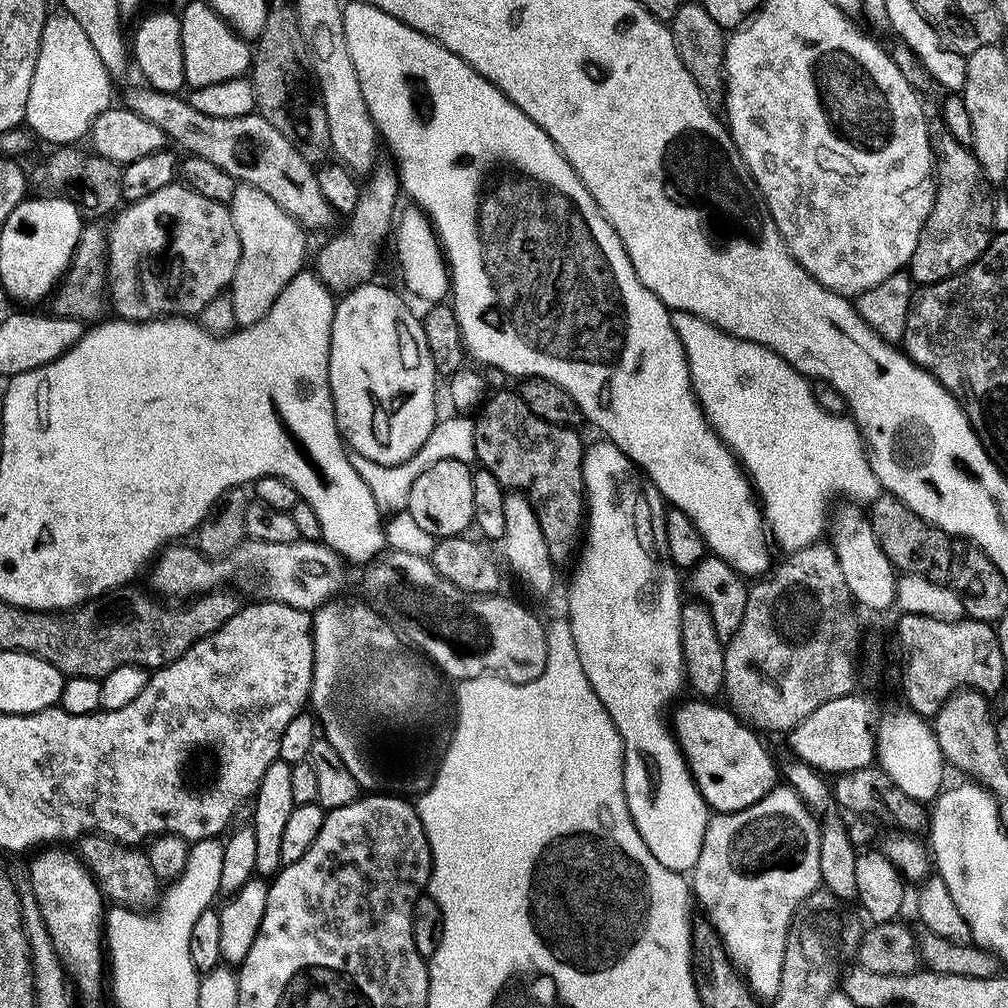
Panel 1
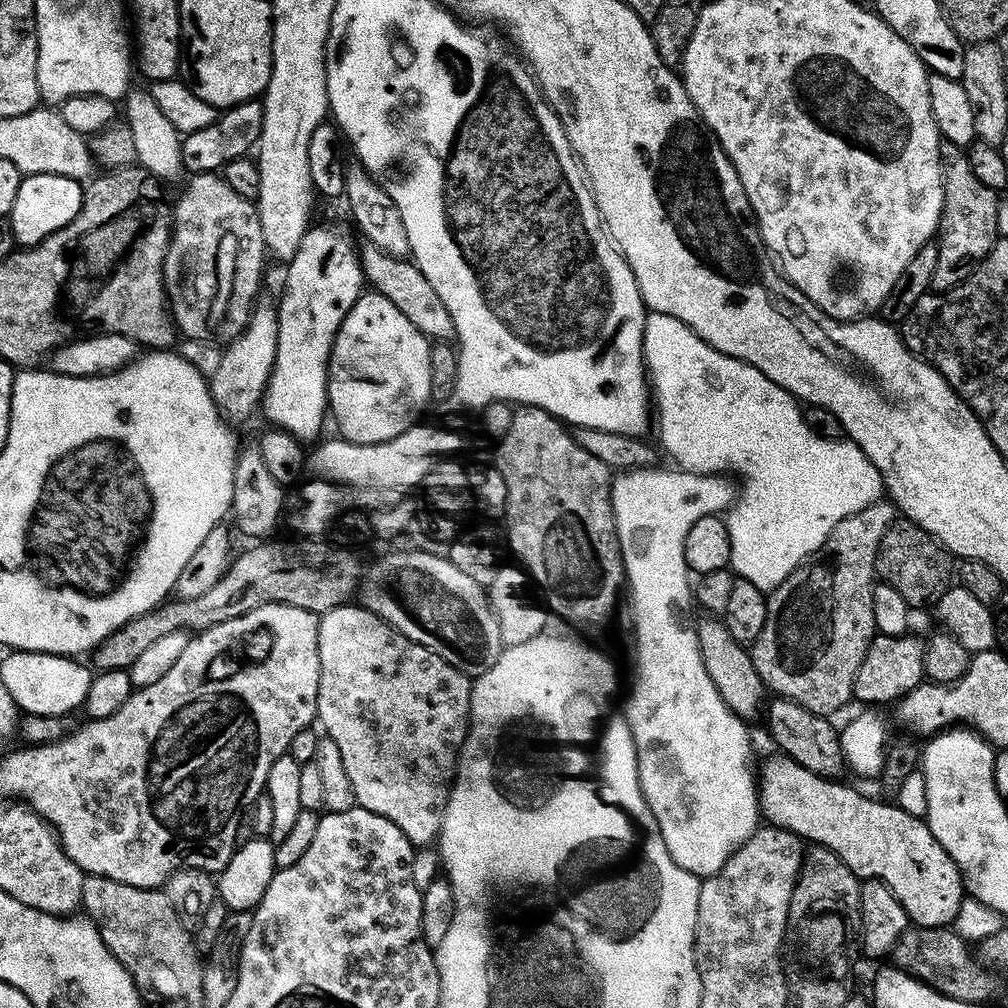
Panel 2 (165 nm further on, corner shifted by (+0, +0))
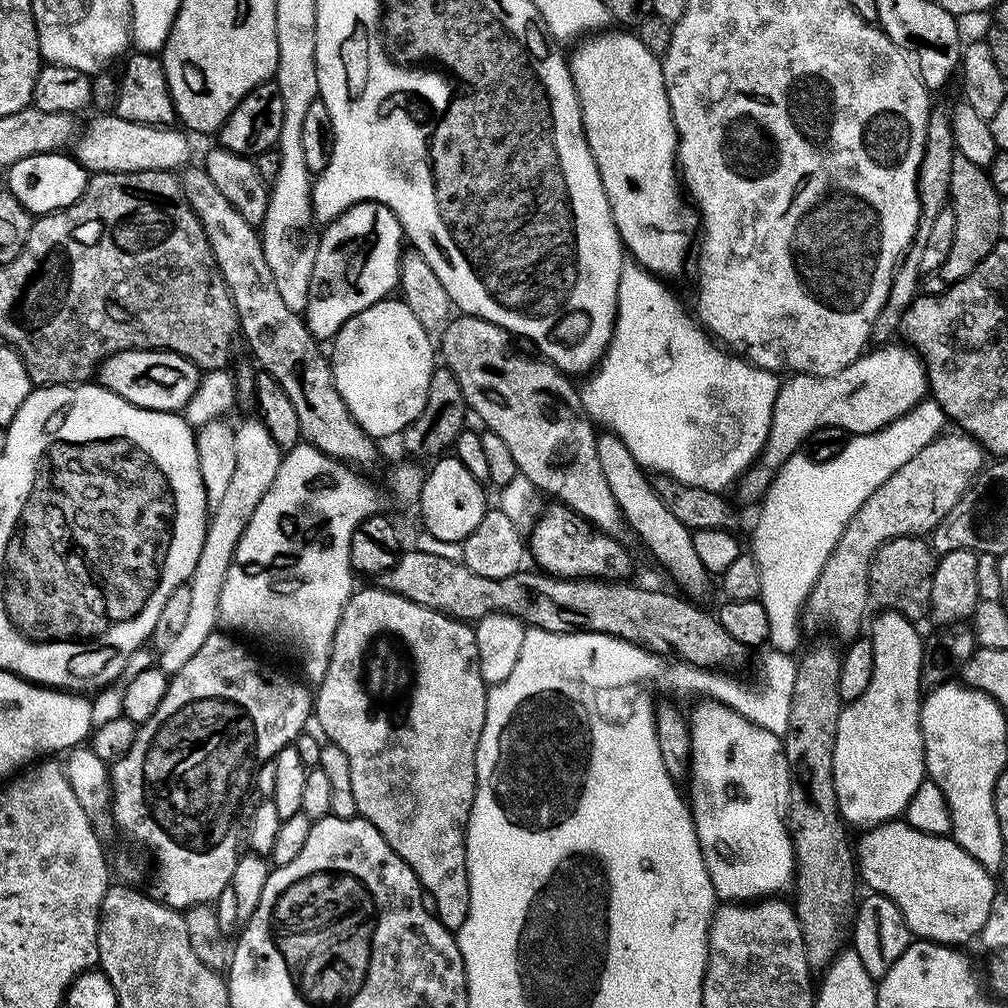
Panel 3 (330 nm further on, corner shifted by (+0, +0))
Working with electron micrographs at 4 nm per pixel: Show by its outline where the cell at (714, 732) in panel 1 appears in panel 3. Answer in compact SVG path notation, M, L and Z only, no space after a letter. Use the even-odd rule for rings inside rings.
M903 818L887 820L863 833L864 836L854 848L858 857L858 876L861 881L869 884L873 893L890 898L898 910L902 910L902 918L906 918L906 926L912 931L913 937L931 940L949 946L963 945L963 940L979 937L986 917L990 914L990 906L996 901L998 884L993 873L985 870L982 865L951 835L935 836L922 830L914 830Z

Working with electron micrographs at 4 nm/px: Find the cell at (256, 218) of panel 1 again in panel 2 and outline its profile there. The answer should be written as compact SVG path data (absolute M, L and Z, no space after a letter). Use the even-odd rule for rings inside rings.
M259 299L252 309L251 318L242 334L222 350L220 364L208 378L212 400L221 416L229 423L244 421L263 399L264 390L272 374L277 354L278 322L277 307Z

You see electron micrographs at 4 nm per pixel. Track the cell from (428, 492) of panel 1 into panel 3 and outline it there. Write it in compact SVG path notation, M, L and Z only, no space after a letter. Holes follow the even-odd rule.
M445 454L433 464L436 465L429 472L423 473L418 497L423 531L442 542L460 544L468 537L470 530L474 530L474 526L482 522L484 513L490 507L490 501L484 497L485 485L474 478L474 474L466 470L466 466L462 466L455 454Z

